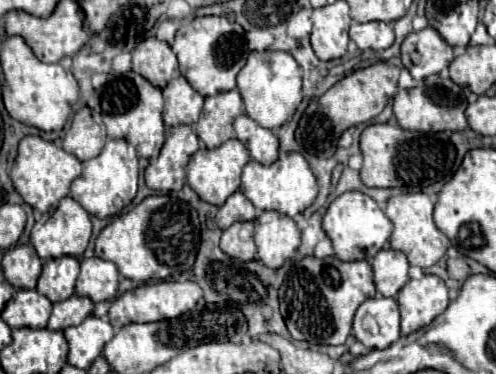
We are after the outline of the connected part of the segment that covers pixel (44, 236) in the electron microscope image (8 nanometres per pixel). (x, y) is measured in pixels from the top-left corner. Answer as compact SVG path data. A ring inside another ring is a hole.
M66 196L66 198L60 200L54 214L50 214L46 218L46 222L38 222L32 228L30 242L32 242L32 246L36 248L36 252L42 260L60 258L60 256L76 256L78 258L78 256L84 254L84 250L88 246L88 240L90 240L90 234L92 234L90 214L74 198Z

